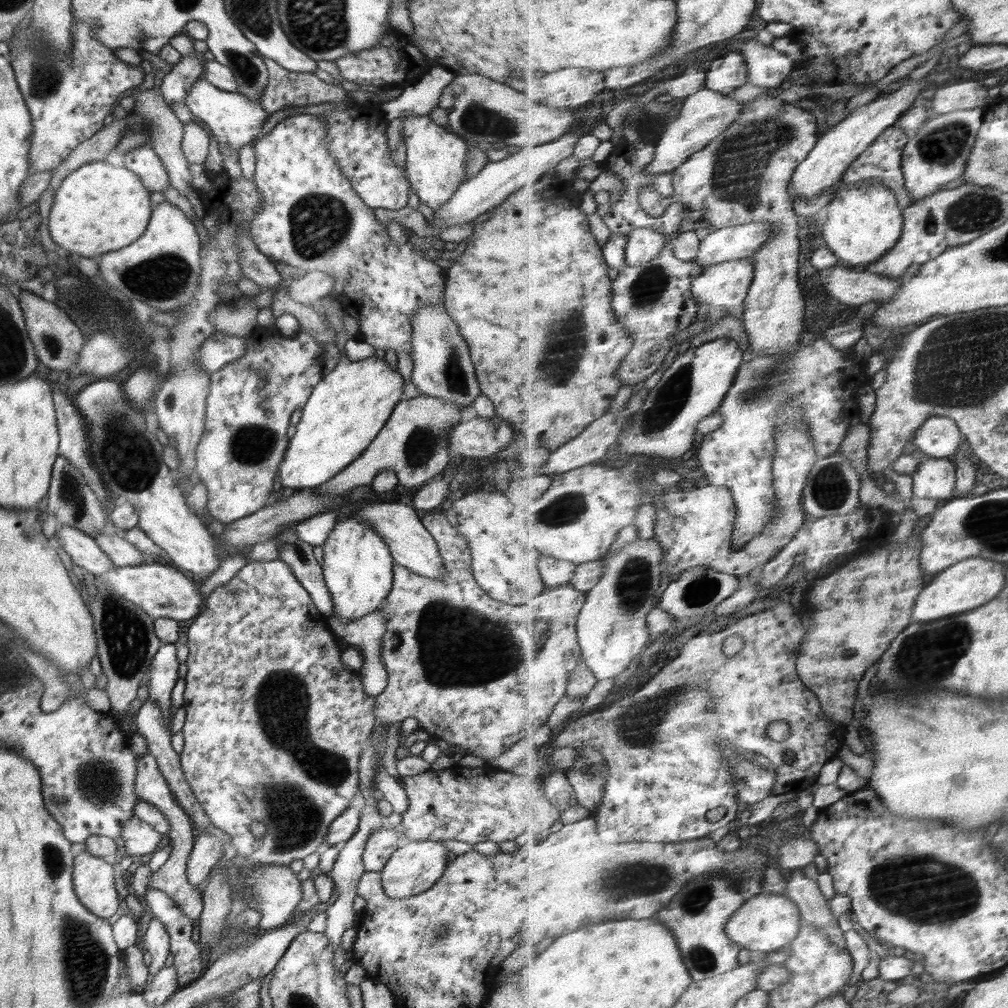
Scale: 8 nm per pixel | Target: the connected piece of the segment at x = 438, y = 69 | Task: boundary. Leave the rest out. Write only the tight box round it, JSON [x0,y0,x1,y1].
[379,63,456,122]

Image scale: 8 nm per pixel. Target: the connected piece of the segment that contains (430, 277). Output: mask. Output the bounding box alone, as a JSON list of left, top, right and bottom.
[248,114,447,356]

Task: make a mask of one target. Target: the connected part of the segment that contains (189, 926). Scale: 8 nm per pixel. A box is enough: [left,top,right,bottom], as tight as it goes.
[146,890,202,989]

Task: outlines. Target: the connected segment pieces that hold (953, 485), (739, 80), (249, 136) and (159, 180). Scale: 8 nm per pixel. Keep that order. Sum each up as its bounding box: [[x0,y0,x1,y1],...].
[[913,457,957,502],[707,52,750,95],[184,78,269,153],[124,145,171,193]]

